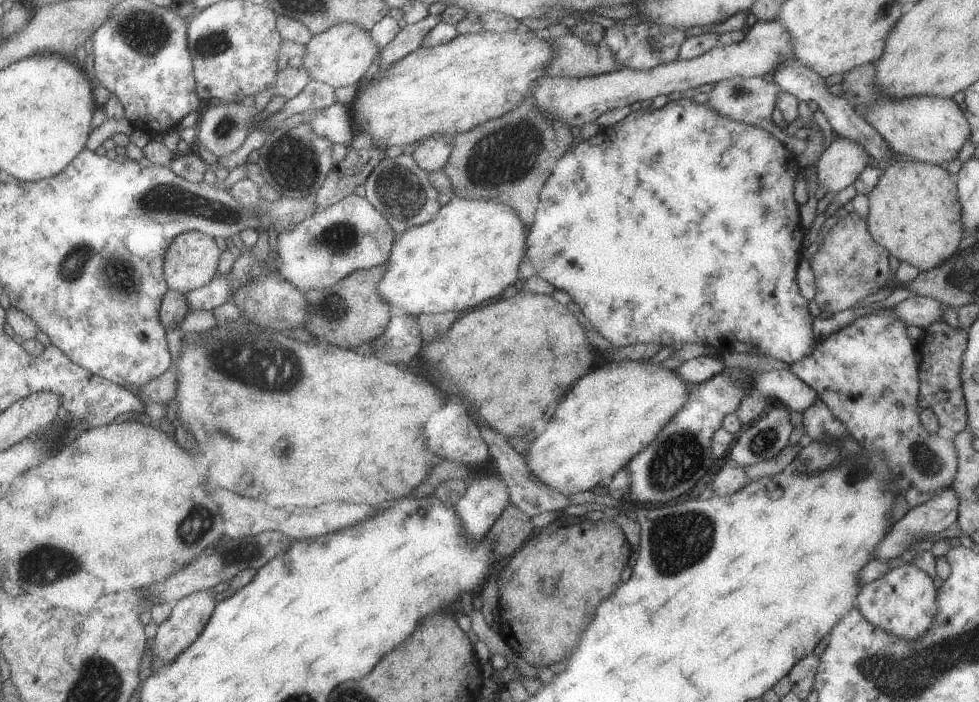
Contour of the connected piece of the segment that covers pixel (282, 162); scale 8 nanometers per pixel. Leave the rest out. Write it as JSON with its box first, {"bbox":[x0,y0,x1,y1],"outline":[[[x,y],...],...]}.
{"bbox":[258,121,336,199],"outline":[[[309,121],[298,124],[290,131],[273,131],[259,149],[258,164],[262,166],[268,184],[282,196],[302,199],[317,196],[329,173],[336,168],[333,159],[333,141],[319,136]]]}

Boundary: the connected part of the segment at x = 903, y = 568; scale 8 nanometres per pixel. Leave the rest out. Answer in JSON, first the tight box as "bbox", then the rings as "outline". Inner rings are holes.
{"bbox":[855,562,937,641],"outline":[[[907,562],[864,584],[856,596],[855,607],[871,626],[910,641],[918,639],[930,629],[937,614],[936,594],[933,579],[913,562]]]}

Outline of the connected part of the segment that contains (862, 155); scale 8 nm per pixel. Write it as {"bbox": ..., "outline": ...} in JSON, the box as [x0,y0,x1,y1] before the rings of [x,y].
{"bbox":[814,135,873,193],"outline":[[[843,135],[822,151],[814,166],[816,182],[826,188],[826,193],[849,186],[865,166],[873,164],[863,146]]]}

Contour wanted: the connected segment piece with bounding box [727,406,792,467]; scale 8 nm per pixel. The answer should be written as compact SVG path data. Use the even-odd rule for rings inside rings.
M770 406L755 422L736 435L727 458L746 467L775 456L785 445L791 432L789 411Z

